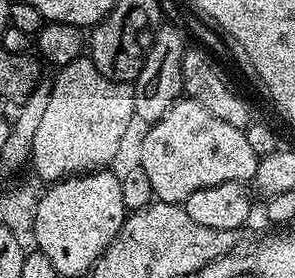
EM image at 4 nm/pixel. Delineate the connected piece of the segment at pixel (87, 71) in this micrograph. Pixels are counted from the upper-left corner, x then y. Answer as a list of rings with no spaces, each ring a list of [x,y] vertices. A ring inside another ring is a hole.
[[[88,56],[55,73],[51,99],[32,140],[29,163],[46,184],[69,175],[107,167],[120,152],[122,138],[135,119],[135,88],[131,81],[104,77]]]

